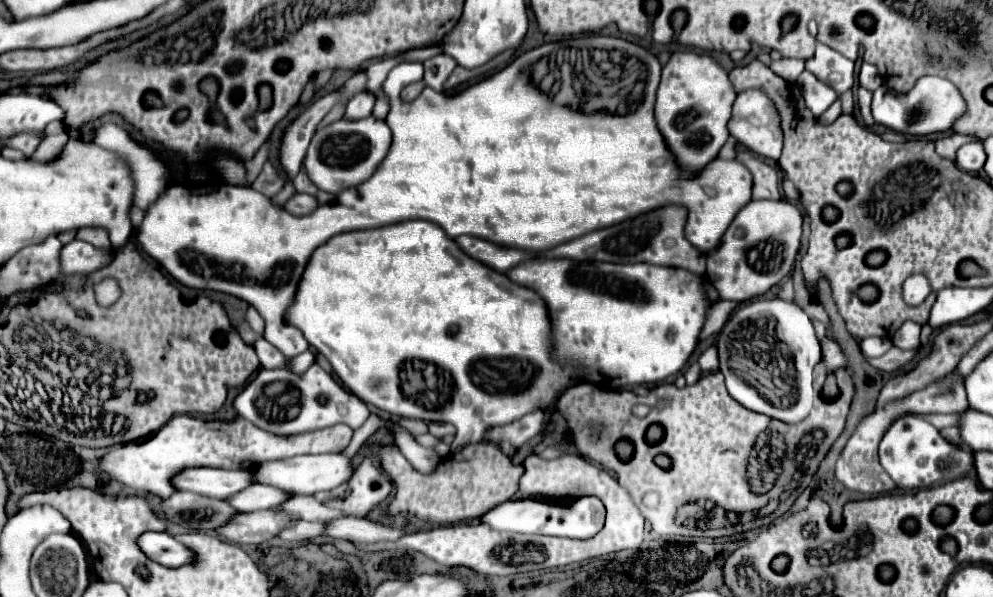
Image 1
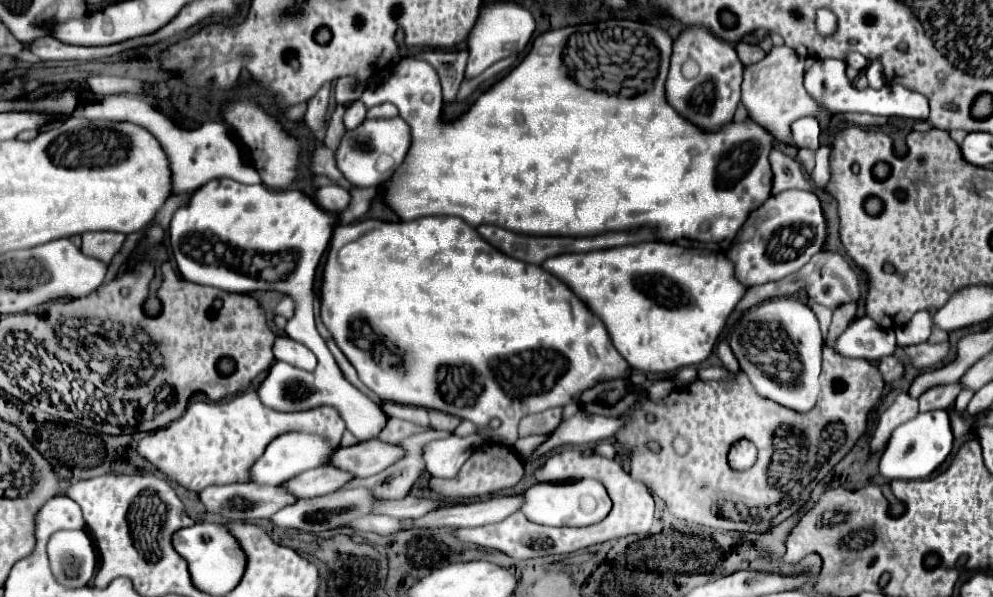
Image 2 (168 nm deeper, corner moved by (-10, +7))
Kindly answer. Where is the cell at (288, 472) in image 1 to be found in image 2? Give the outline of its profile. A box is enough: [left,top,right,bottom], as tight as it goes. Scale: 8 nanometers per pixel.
[332,439,406,477]

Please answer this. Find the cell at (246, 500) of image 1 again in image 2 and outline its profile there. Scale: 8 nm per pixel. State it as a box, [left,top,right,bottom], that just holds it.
[282,465,354,499]

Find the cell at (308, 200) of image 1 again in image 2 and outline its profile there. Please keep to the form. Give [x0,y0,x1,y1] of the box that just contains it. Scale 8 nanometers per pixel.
[316,185,350,213]

